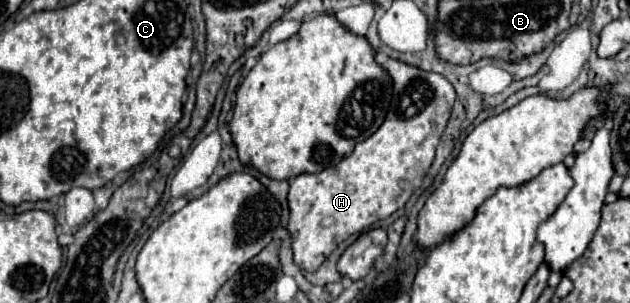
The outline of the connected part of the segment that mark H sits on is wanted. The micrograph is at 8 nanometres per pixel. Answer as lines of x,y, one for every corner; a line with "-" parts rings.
384,59
382,67
394,79
394,95
390,111
376,133
372,133
366,141
358,143
350,157
344,157
336,167
328,167
320,173
304,173
290,179
290,193
288,193
288,207
290,207
290,223
288,231
292,235
292,251
294,261
306,269
316,271
324,259
350,235
364,231
366,227
374,225
380,219
390,217
394,211
402,209
404,203
410,199
414,189
418,189
434,161
436,145
448,125
452,105
456,101
456,91
442,77
440,73
424,71
414,65
408,65
398,59

